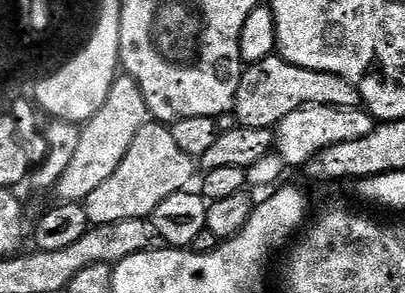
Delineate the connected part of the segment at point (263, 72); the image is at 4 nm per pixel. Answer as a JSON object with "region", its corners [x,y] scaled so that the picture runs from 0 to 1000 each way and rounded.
{"region":[[[674,181],[662,198],[600,232],[583,358],[580,416],[598,433],[679,437],[716,386],[748,365],[889,365],[889,321],[877,283],[854,276],[842,256],[817,256],[812,242],[768,242],[746,235],[723,215],[709,215],[689,184]]]}

